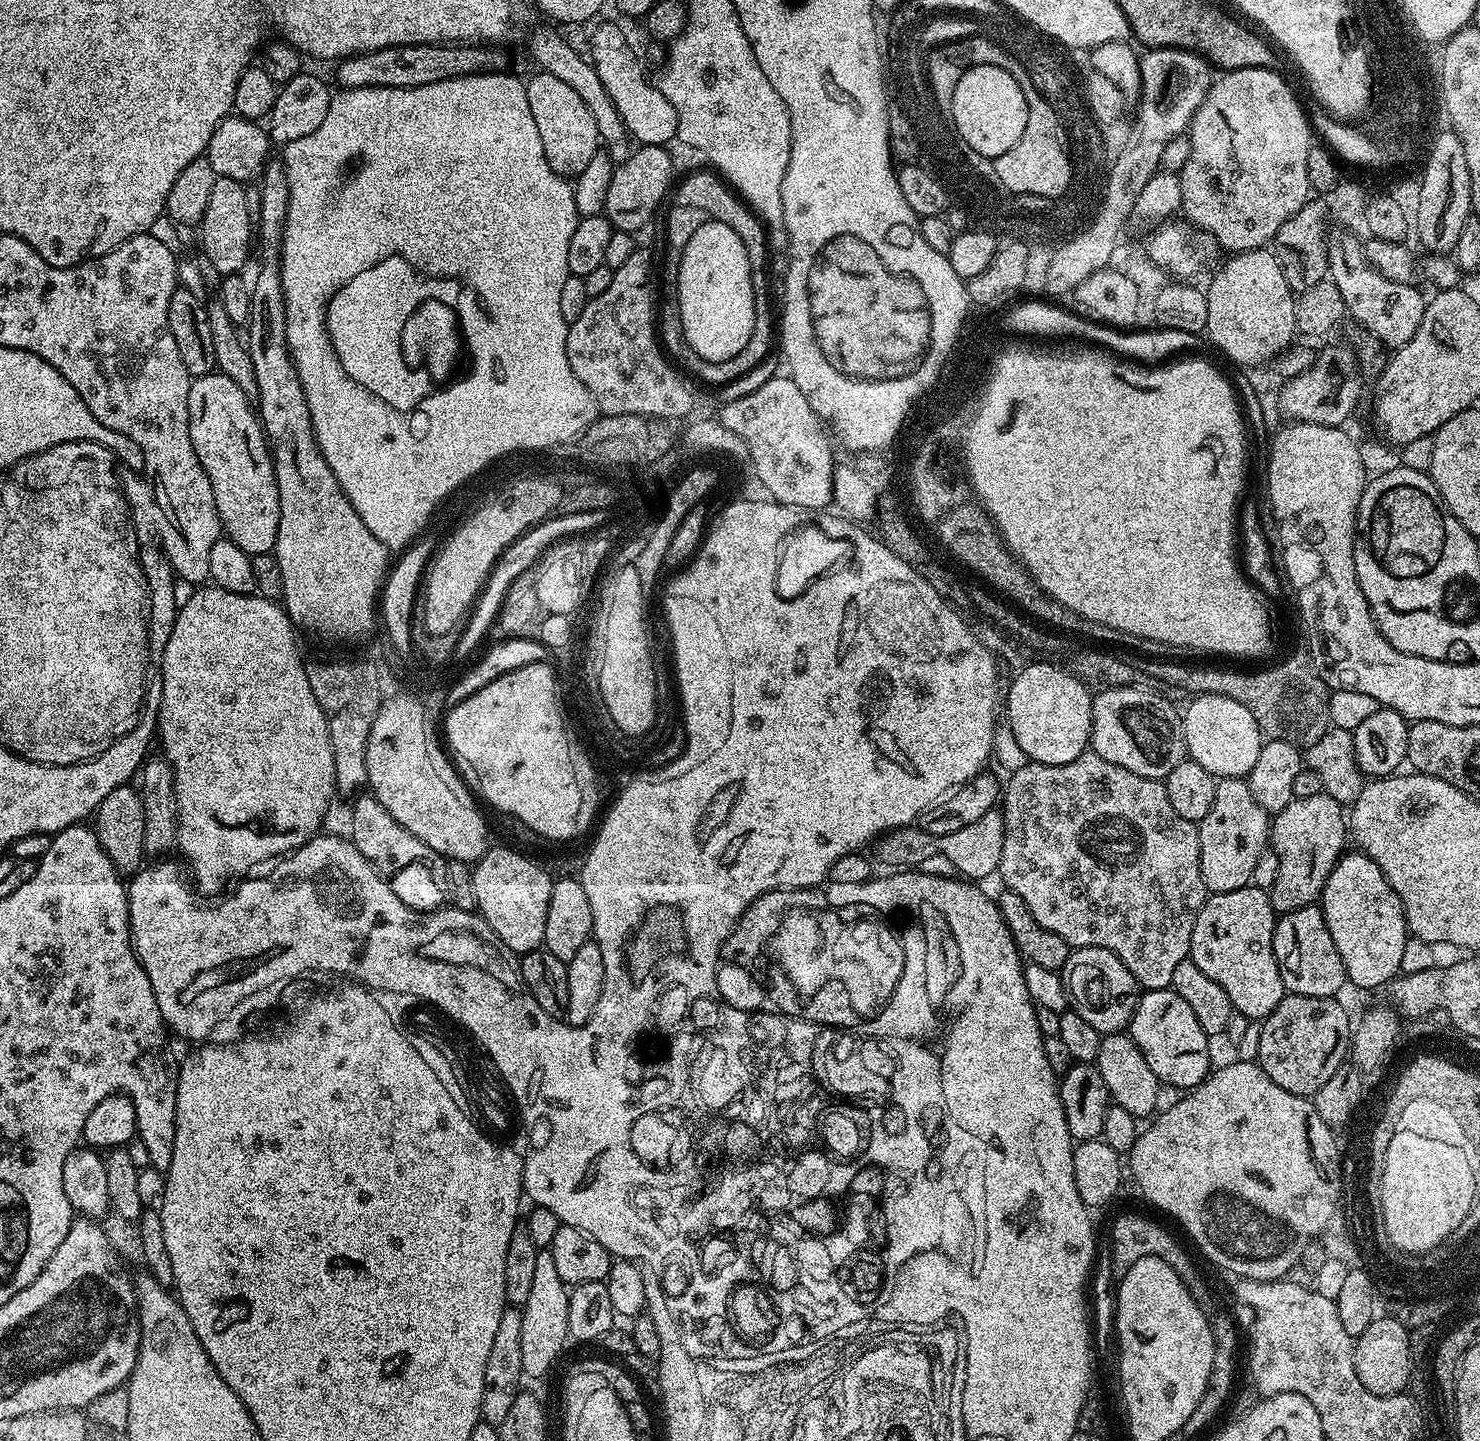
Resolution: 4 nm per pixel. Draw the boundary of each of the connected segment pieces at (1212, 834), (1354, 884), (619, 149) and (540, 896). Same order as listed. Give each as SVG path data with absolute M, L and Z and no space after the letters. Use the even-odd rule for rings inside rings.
M1224 778L1217 783L1214 802L1206 818L1199 821L1198 831L1200 833L1200 869L1205 889L1212 894L1233 892L1245 887L1251 881L1254 862L1258 862L1258 858L1266 851L1266 845L1270 840L1270 816L1248 789L1247 779Z
M1356 850L1353 856L1341 855L1335 868L1328 876L1322 893L1322 911L1328 924L1330 934L1334 938L1334 946L1338 946L1338 954L1344 963L1347 979L1352 980L1360 988L1376 988L1400 972L1402 950L1410 938L1407 923L1404 919L1404 905L1396 896L1396 891L1388 885L1382 869L1377 866L1363 851Z
M540 28L532 36L528 48L532 51L532 56L536 59L536 68L554 74L554 78L562 78L562 82L566 82L566 86L570 86L576 93L578 98L582 98L582 102L586 102L586 106L590 109L590 114L594 117L594 126L598 126L598 134L600 135L600 146L603 151L607 152L613 162L619 162L627 159L630 153L634 151L633 141L630 139L626 126L622 122L622 118L618 114L618 110L614 106L614 102L610 98L610 94L606 94L606 86L602 86L602 78L598 78L598 74L594 70L591 59L580 57L580 52L576 48L571 48L558 33L557 29Z
M492 846L470 872L479 915L496 931L495 939L516 954L539 949L544 939L553 881L548 872L540 875L538 868L538 864L525 864L511 847Z

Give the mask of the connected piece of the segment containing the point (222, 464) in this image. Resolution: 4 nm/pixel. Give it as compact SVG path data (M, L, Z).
M219 370L197 376L190 386L188 429L194 454L212 483L223 535L249 556L271 553L278 538L280 495L269 441L250 398Z

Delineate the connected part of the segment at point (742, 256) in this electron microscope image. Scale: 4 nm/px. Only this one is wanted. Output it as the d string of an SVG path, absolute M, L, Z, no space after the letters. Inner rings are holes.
M705 219L702 230L686 242L682 266L678 270L675 303L678 307L678 326L684 332L688 347L704 360L729 360L750 342L755 322L755 292L752 289L750 261L741 238L729 226L712 219Z

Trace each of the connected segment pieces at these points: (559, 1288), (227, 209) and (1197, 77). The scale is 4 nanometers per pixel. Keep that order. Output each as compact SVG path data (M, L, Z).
M550 1250L538 1251L534 1269L534 1278L530 1285L530 1294L522 1306L520 1316L520 1368L528 1376L544 1376L552 1368L552 1363L560 1356L564 1343L569 1343L568 1301L569 1285L562 1282L554 1263L554 1254Z
M217 176L214 187L210 190L210 202L206 206L206 214L198 225L204 256L212 263L213 270L220 272L221 277L243 273L248 252L250 256L254 248L254 224L246 207L246 192L247 187L234 178Z
M1179 48L1147 49L1140 56L1139 112L1134 124L1127 129L1118 151L1128 152L1128 148L1132 148L1132 140L1136 140L1136 136L1144 136L1144 152L1140 152L1140 156L1156 156L1162 162L1166 154L1164 144L1187 131L1193 114L1212 87L1214 74L1210 71L1212 68L1208 61L1194 52Z

